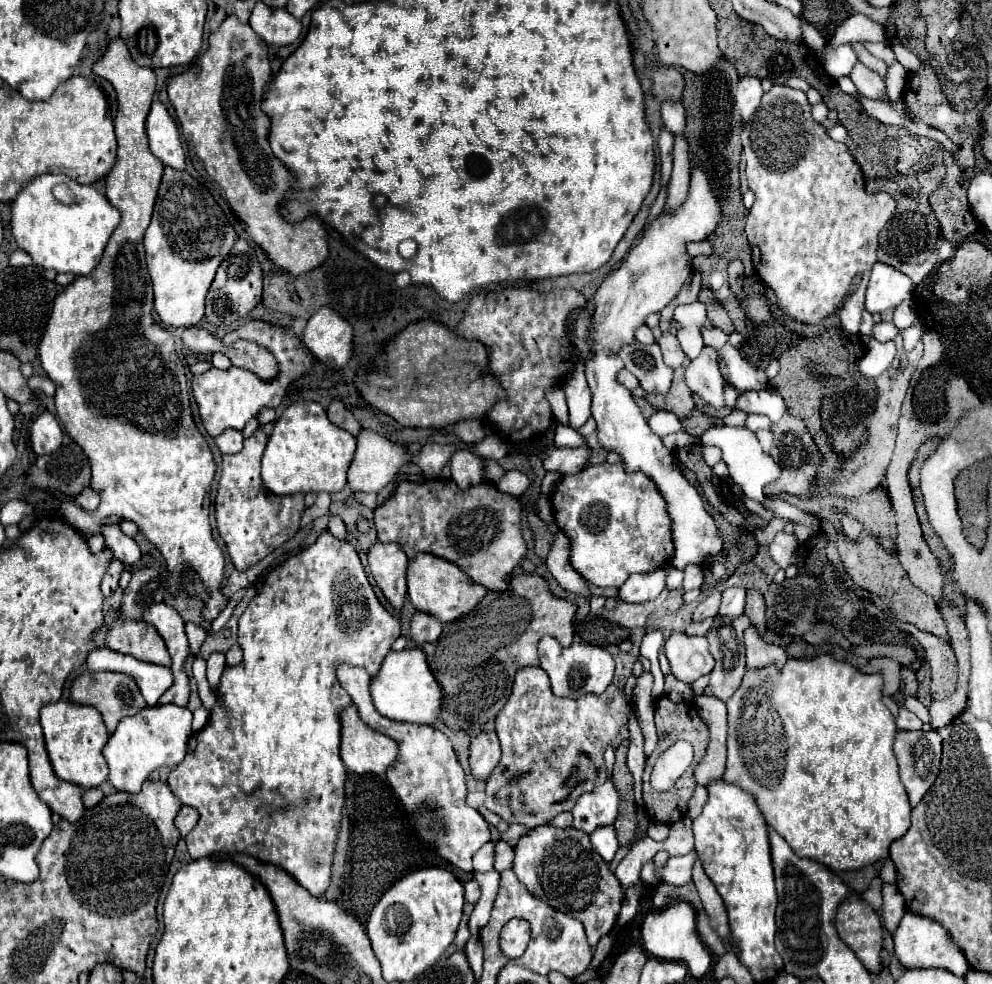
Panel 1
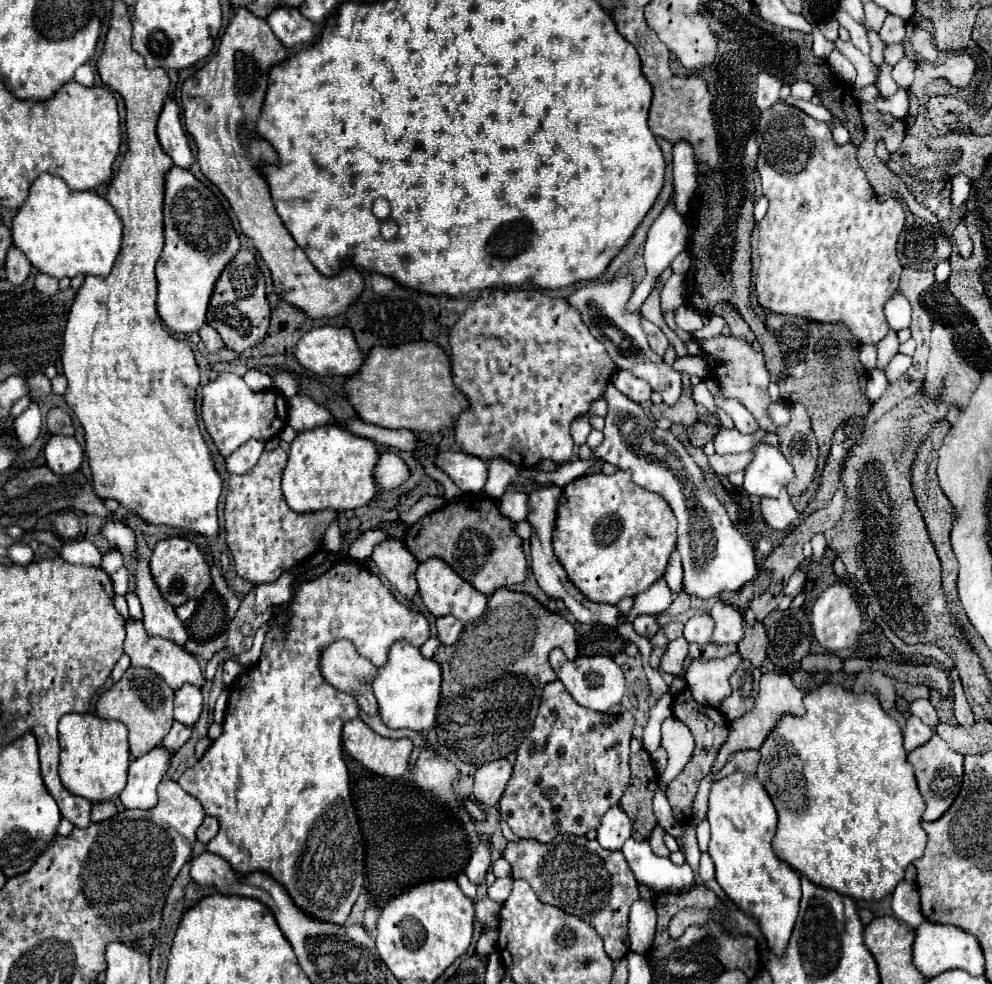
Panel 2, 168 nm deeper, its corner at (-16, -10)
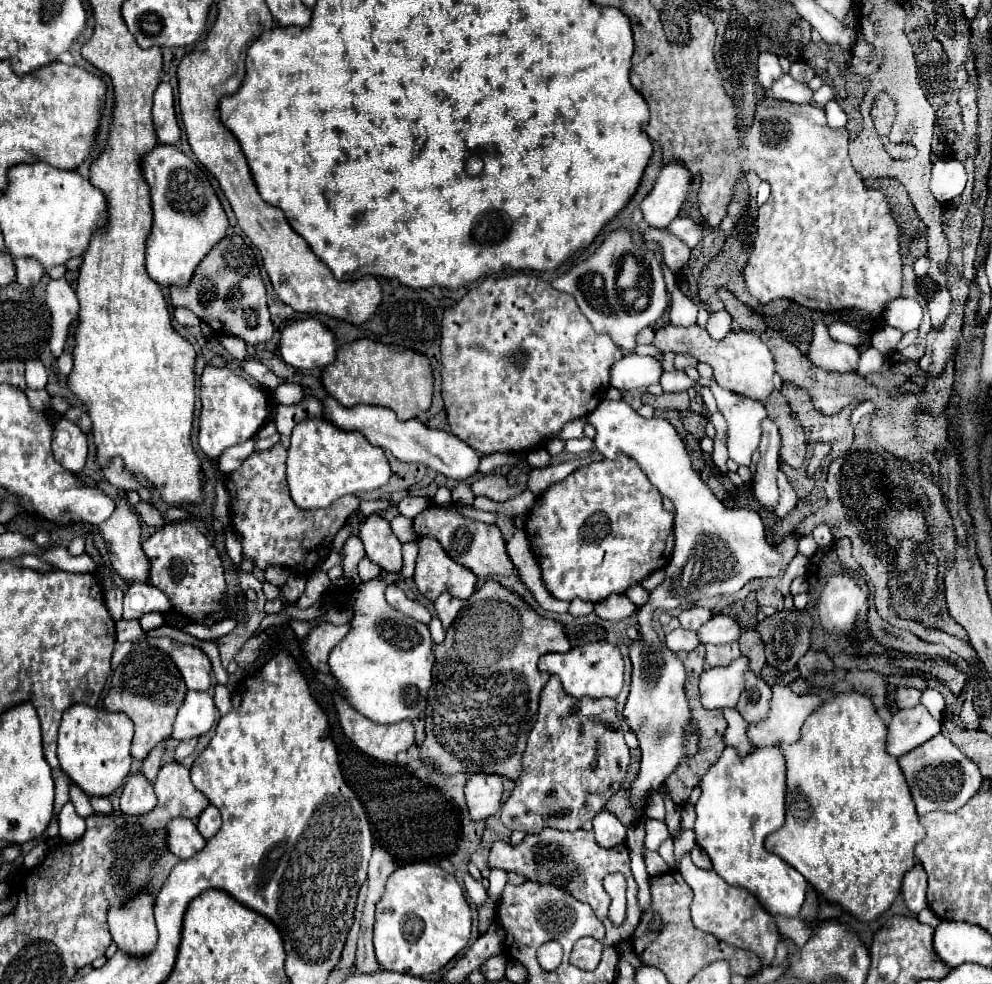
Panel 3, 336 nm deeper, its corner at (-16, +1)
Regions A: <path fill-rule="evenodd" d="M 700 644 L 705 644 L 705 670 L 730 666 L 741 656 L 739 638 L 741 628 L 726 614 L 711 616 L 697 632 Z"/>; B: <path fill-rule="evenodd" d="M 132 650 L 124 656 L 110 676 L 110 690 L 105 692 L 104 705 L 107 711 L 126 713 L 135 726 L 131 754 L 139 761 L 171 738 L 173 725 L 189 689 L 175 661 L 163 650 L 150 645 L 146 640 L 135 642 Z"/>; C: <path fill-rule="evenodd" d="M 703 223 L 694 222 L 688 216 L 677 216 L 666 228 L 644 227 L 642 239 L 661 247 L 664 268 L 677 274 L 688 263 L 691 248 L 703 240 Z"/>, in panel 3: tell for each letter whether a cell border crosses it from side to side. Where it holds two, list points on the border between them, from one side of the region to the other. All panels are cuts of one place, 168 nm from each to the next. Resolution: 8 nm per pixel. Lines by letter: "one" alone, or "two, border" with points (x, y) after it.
A: two, border (738, 640), (721, 643), (705, 644)
B: one
C: two, border (664, 229), (667, 229), (691, 247)

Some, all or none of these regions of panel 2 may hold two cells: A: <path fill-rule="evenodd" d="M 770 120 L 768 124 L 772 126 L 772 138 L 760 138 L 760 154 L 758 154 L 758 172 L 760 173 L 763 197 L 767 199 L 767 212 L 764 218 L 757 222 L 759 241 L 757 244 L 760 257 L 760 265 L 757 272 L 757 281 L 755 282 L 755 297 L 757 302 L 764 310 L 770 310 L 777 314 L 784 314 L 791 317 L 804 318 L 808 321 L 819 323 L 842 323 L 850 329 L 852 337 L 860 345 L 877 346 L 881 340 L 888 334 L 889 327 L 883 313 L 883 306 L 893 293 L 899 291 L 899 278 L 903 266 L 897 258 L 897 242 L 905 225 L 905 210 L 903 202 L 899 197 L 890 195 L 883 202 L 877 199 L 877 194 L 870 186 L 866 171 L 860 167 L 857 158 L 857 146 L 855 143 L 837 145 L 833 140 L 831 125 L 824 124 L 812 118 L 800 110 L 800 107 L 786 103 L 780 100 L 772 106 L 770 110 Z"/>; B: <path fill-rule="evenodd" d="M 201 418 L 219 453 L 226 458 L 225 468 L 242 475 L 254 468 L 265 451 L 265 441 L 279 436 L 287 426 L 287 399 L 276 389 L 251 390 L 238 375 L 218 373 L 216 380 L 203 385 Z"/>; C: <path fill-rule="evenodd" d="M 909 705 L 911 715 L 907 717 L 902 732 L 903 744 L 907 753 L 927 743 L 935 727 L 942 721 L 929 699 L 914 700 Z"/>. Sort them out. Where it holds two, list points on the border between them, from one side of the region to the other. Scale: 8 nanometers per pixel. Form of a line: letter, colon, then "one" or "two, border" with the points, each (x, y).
A: one
B: two, border (265, 440), (257, 438), (247, 439), (225, 457)
C: two, border (911, 715), (917, 716), (933, 730)

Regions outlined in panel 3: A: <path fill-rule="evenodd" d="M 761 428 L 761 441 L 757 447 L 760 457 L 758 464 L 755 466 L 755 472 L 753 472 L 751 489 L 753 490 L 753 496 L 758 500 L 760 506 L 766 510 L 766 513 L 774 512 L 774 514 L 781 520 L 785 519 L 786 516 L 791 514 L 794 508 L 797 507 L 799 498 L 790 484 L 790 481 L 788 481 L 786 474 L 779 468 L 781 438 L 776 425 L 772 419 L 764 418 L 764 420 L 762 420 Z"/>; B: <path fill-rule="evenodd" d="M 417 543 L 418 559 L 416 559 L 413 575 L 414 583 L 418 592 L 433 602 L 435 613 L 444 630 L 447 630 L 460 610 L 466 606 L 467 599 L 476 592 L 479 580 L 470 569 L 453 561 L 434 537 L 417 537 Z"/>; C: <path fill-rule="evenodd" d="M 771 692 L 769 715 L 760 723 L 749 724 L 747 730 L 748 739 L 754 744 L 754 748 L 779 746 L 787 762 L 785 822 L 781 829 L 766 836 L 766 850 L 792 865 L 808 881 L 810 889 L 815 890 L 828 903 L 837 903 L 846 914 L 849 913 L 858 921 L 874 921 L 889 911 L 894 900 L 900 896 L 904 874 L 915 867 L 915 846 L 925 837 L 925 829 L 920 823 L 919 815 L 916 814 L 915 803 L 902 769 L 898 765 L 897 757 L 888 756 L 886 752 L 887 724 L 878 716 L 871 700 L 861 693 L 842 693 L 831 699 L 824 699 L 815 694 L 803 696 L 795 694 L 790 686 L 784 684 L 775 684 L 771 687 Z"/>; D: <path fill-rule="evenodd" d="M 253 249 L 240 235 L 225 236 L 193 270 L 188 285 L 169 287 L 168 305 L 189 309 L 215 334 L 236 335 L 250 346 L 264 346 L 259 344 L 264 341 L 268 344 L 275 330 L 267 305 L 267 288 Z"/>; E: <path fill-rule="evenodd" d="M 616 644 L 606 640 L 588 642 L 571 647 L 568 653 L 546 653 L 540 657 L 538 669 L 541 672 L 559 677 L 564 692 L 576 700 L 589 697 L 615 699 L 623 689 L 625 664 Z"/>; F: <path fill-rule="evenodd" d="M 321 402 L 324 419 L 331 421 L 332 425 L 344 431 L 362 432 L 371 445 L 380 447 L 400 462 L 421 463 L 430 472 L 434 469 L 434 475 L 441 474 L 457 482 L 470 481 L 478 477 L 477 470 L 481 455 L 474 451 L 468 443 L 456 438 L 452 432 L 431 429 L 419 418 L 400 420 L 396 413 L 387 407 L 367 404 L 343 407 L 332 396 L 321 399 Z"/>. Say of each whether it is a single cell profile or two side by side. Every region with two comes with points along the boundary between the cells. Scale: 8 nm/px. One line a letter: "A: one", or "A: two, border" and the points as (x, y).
A: two, border (779, 469), (776, 473), (779, 497), (774, 511)
B: two, border (466, 600), (445, 591), (432, 601)
C: two, border (826, 701), (806, 718), (800, 728), (799, 740), (778, 745)
D: one
E: one
F: one

